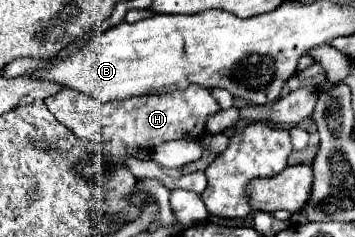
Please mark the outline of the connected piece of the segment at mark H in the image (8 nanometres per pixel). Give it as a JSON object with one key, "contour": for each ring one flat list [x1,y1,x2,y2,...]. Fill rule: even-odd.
{"contour":[[65,87,57,91,55,97,47,97,45,105,61,125,73,131,75,137,87,139,91,143,123,141,127,149,155,149,157,145,171,139,201,139,207,133,207,117,221,111,217,99,207,89,193,87,167,95,137,95,109,103,101,103,89,95]]}

